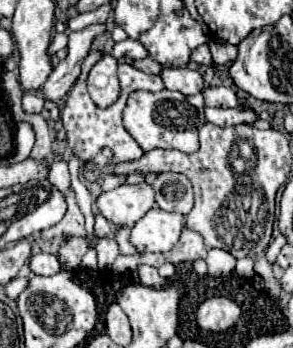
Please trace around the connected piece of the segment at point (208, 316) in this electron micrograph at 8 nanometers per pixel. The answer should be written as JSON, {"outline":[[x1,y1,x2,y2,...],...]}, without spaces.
{"outline":[[214,296,200,304,196,312,196,322,204,330,224,332,232,328,240,320,240,316,242,316,242,310,234,300,224,296]]}

